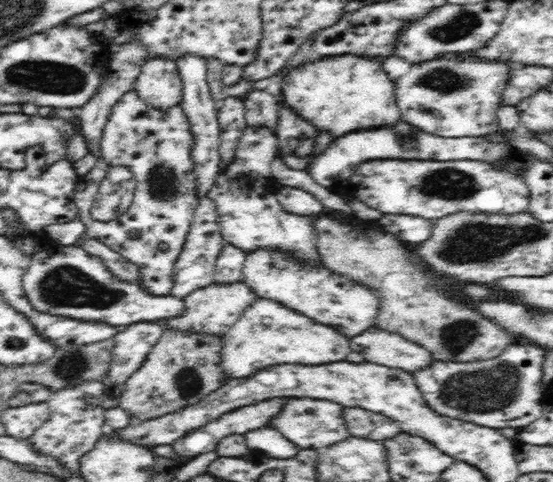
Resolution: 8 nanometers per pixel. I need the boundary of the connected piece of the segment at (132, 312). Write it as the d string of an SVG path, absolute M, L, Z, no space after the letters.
M56 243L31 255L29 267L22 275L26 298L38 312L74 320L97 320L110 326L125 326L179 317L185 309L182 298L170 294L150 294L135 281L116 280L97 256L82 250L78 244L64 246Z

